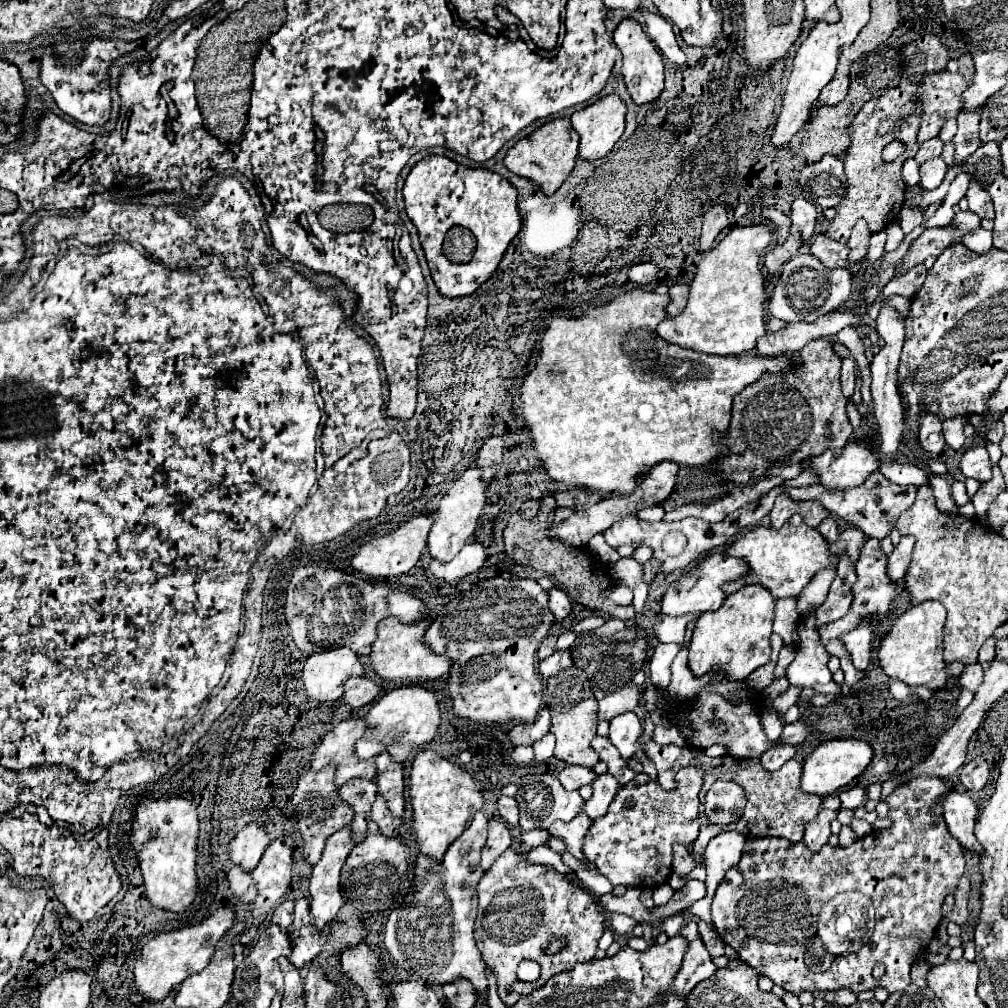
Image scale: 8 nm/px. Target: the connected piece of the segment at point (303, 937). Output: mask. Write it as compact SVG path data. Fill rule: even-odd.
M304 926L300 930L300 936L292 942L292 964L296 968L304 968L312 962L322 950L326 942L326 932L318 932L314 926Z

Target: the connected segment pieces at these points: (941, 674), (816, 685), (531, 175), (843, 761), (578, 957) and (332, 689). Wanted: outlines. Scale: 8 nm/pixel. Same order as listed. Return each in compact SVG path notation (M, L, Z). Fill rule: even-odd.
M922 602L908 608L890 632L882 638L878 660L890 678L898 678L908 686L926 686L930 690L940 690L946 686L946 664L942 660L942 628L946 620L946 608L934 602Z
M806 612L798 624L800 646L796 650L796 658L786 668L786 678L792 686L810 688L814 694L844 694L846 684L836 684L826 666L830 654L820 644L820 634L816 630L814 612Z
M556 118L540 128L536 128L530 136L518 140L504 158L504 164L516 176L524 176L544 190L544 194L554 194L560 184L568 178L574 168L574 160L578 154L578 134L570 124L570 118Z
M830 740L822 742L804 762L800 788L808 794L828 796L850 784L872 760L872 748L864 740Z
M510 848L480 878L480 882L478 882L478 900L480 900L480 904L478 904L478 918L476 918L476 926L474 926L476 946L482 952L482 958L492 968L492 972L496 974L498 996L502 998L502 1002L506 1006L514 1004L518 996L530 994L534 988L546 984L546 980L552 978L554 974L560 974L564 970L574 968L576 962L590 962L596 956L598 940L604 934L604 918L602 918L602 910L598 906L596 896L586 892L576 882L570 882L566 876L560 876L550 866L526 864L524 856ZM554 936L564 936L566 938L566 948L562 952L554 954L554 956L546 956L544 954L546 942L550 938L554 938ZM522 960L534 960L534 962L538 962L542 966L540 978L536 982L528 984L528 982L518 980L516 970L518 970L518 964Z
M336 648L312 654L304 662L302 682L306 694L312 694L310 700L318 700L318 704L332 704L340 702L344 694L344 682L348 678L360 677L364 674L362 662L350 648ZM320 692L322 696L314 696Z

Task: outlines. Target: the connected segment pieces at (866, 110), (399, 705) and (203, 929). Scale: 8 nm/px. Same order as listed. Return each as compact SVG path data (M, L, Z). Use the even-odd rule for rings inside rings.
M890 88L886 92L882 92L876 98L870 98L860 112L854 116L854 120L848 126L850 132L850 146L846 150L846 158L844 158L844 172L846 172L846 196L840 200L840 204L836 206L836 216L828 222L826 228L826 236L838 242L846 242L850 238L850 230L854 228L858 218L864 218L868 222L870 232L880 232L884 230L888 224L894 222L894 218L898 216L898 212L902 210L904 204L904 192L906 192L906 184L902 180L902 164L908 158L914 158L918 152L917 133L920 124L920 116L909 116L902 122L902 126L898 126L896 130L880 136L878 134L878 126L890 118L890 114L898 114L900 110L900 88ZM892 140L902 140L908 148L906 152L894 160L892 164L886 164L882 160L882 148L892 142Z
M406 686L386 692L382 698L378 698L364 716L364 720L366 732L354 744L356 756L366 760L380 752L388 752L394 762L406 762L410 760L416 746L422 746L432 738L436 738L436 728L440 724L440 710L438 700L432 692L420 686Z
M220 908L200 924L194 924L184 930L164 932L164 934L158 934L156 938L152 938L142 948L140 958L136 960L136 966L134 966L134 984L136 984L138 992L144 996L144 1000L158 1004L168 996L170 990L180 986L188 976L202 972L206 968L210 956L214 954L218 940L232 926L232 918L234 918L234 914L230 908Z

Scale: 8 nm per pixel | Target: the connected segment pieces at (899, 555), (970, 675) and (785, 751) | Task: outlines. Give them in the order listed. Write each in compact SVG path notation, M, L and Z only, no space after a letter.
M902 536L900 544L894 548L888 560L888 576L894 582L904 582L906 578L906 568L912 560L912 550L914 550L914 536Z
M980 662L968 664L968 666L964 668L964 672L962 672L962 676L958 678L958 682L960 682L960 686L976 692L978 684L982 682L982 664L980 664Z
M772 746L770 750L766 750L758 760L762 764L762 768L774 772L778 770L786 760L790 760L796 754L794 746Z

